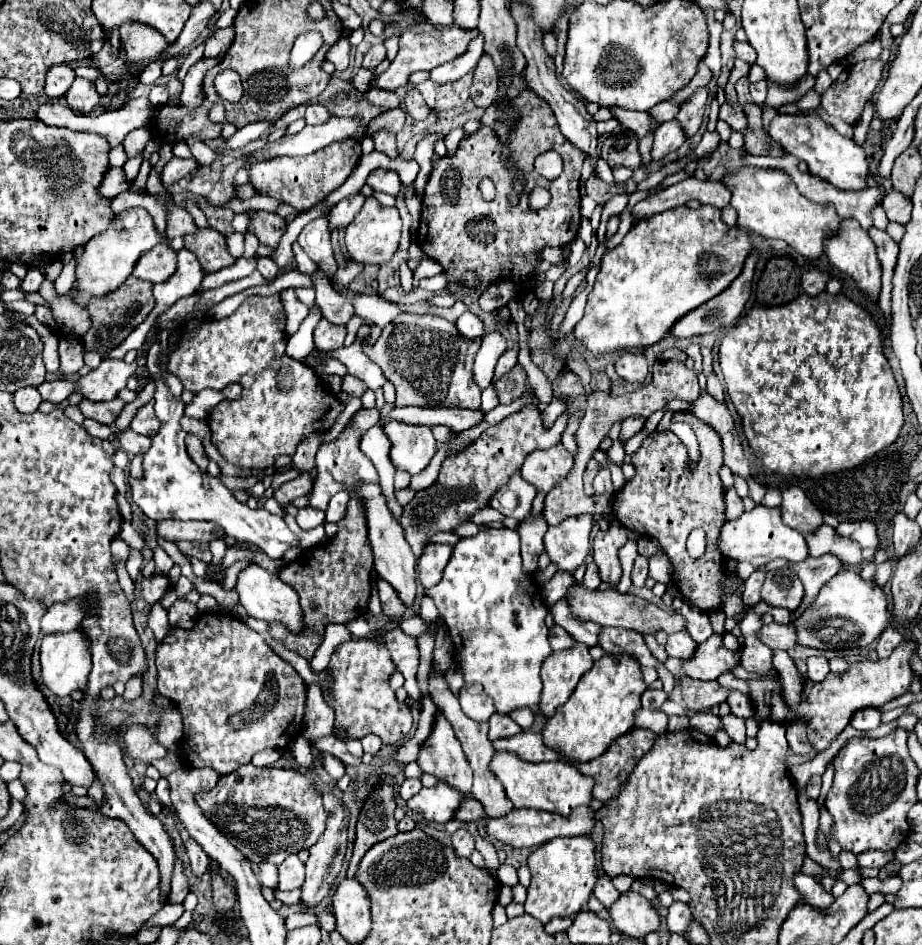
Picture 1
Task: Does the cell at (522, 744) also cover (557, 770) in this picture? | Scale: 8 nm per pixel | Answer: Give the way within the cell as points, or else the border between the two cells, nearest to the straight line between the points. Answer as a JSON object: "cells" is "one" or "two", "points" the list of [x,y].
{"cells":"two","points":[[495,752],[510,752],[511,754],[517,755],[520,759],[522,759],[522,761],[529,761],[530,763],[541,763],[560,759]]}

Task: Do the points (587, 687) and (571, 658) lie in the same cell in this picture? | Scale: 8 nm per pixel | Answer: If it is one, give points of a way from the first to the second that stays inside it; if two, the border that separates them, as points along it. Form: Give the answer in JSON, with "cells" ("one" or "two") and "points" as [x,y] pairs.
{"cells":"two","points":[[547,718],[552,717],[557,708],[568,701],[570,695],[572,695],[577,687],[578,681],[592,668],[595,660]]}

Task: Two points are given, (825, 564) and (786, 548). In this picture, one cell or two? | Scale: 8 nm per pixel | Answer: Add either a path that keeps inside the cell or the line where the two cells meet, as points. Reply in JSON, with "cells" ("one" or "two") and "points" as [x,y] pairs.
{"cells":"two","points":[[758,568],[779,558],[788,560],[789,562],[800,562],[806,559],[806,557],[808,557],[809,554]]}

